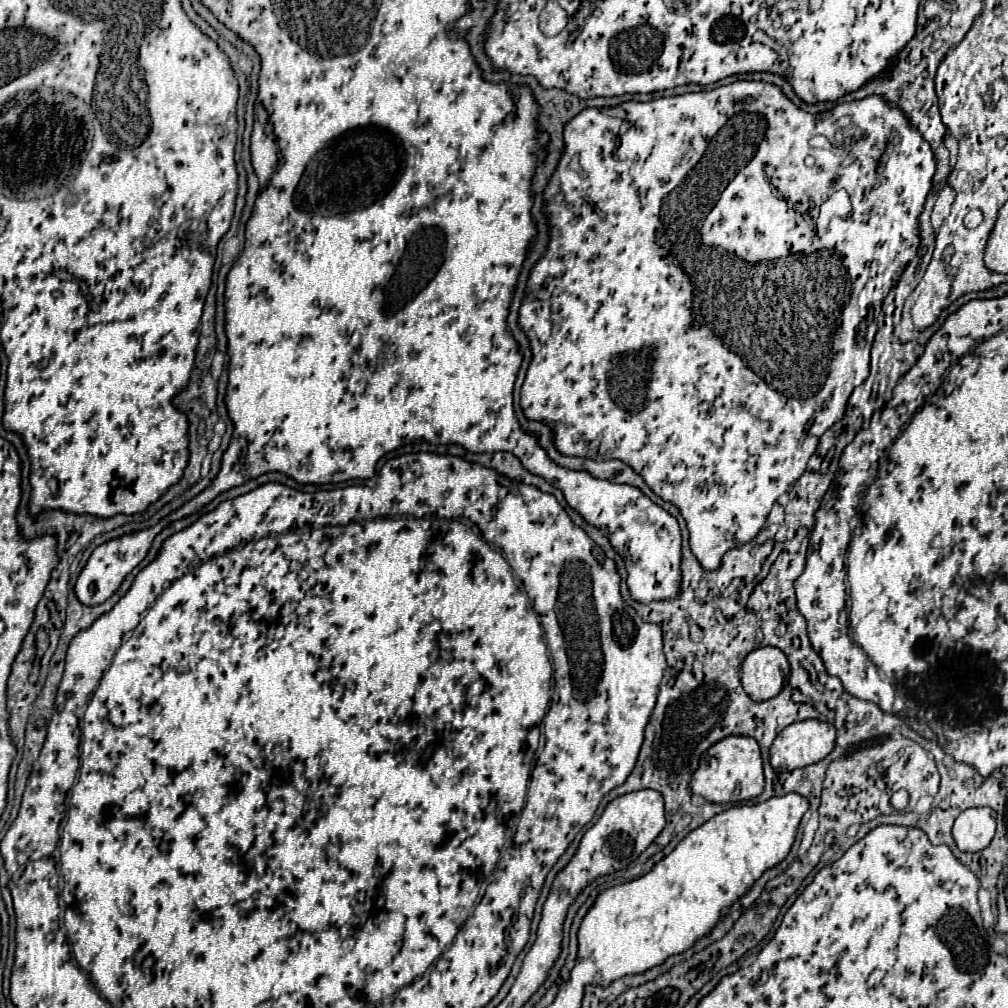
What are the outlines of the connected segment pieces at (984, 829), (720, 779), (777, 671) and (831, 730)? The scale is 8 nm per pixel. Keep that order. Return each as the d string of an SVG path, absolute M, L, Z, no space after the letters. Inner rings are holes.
M968 808L956 818L952 836L962 852L980 852L992 842L994 830L996 818L992 808Z
M728 736L710 746L698 762L696 772L692 774L690 792L706 798L708 802L732 802L732 800L748 800L762 792L764 788L764 772L760 748L754 738L748 736Z
M758 646L742 662L742 686L752 700L774 698L788 680L790 666L776 646Z
M804 720L786 726L770 746L770 766L776 772L814 764L834 748L836 728L820 720Z

